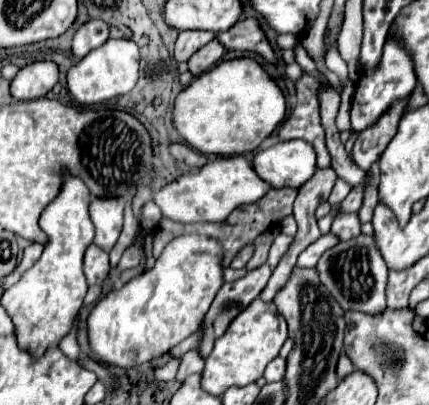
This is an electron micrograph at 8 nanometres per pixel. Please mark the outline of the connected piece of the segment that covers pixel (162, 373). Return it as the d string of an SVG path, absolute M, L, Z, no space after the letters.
M181 358L169 360L165 366L159 366L159 368L155 370L155 378L157 378L157 380L173 380L175 374L177 374L177 370L179 370L179 364L181 364Z

